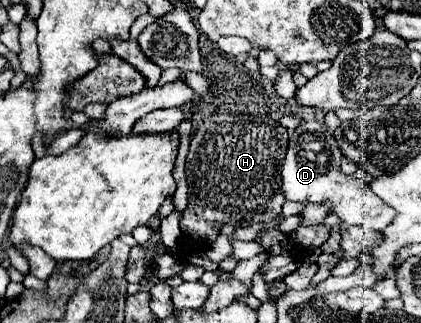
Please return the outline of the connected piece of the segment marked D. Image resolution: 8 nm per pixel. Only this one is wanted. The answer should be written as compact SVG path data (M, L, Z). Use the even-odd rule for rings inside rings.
M317 120L301 122L289 136L289 150L281 168L283 192L287 200L293 202L331 202L333 214L343 220L344 226L365 226L373 230L383 230L395 216L395 210L387 206L369 186L341 172L341 148L333 138L333 132Z

